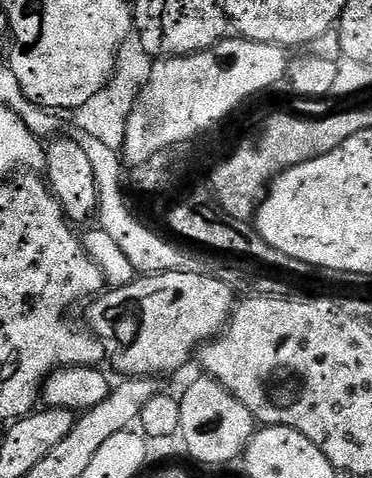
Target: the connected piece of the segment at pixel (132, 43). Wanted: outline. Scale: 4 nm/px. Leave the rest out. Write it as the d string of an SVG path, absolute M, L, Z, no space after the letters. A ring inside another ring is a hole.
M133 31L118 48L115 73L109 83L97 95L93 95L88 102L74 110L74 126L88 135L96 137L105 146L120 150L124 143L124 135L127 133L128 117L132 113L132 107L134 107L140 91L151 78L152 67L151 58L141 45L138 33Z

